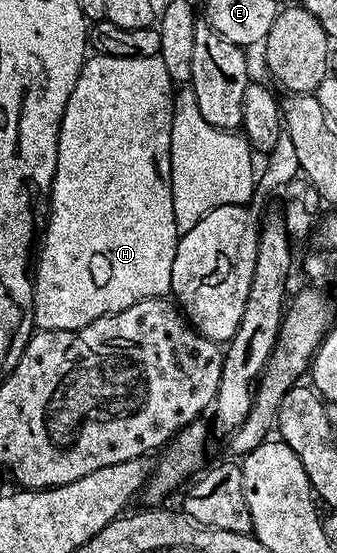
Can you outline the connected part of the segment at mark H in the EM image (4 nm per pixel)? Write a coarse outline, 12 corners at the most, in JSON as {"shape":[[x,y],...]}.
{"shape":[[96,54],[66,100],[32,321],[171,295],[174,83]]}

